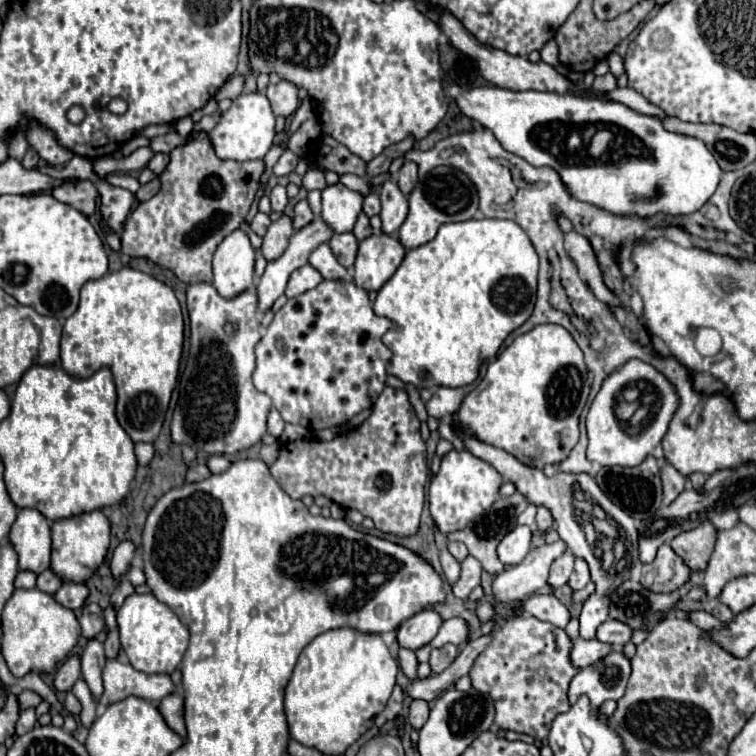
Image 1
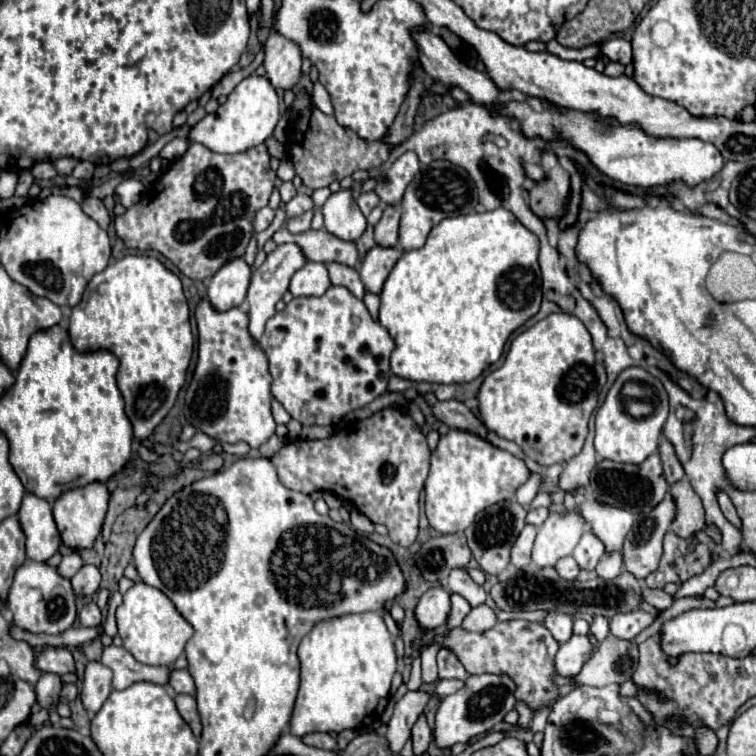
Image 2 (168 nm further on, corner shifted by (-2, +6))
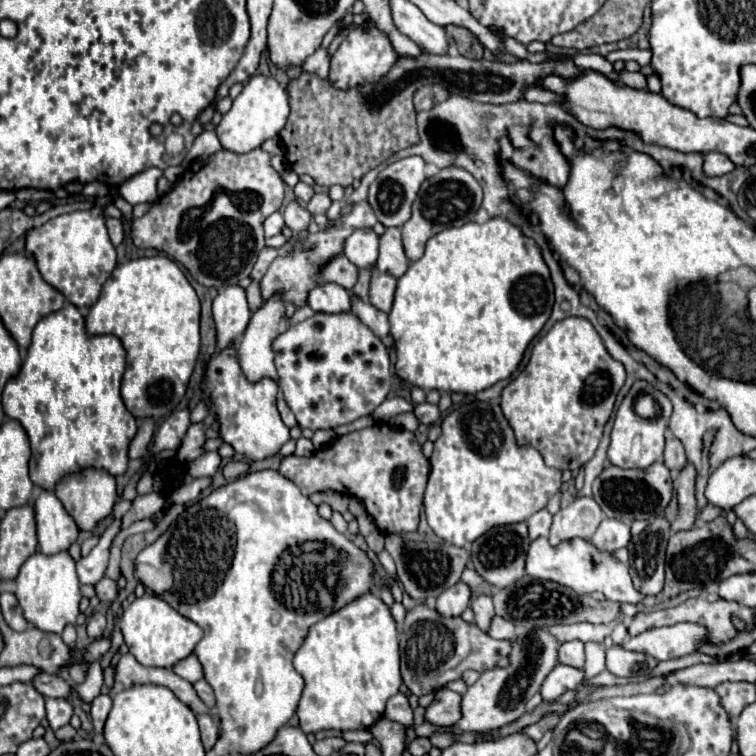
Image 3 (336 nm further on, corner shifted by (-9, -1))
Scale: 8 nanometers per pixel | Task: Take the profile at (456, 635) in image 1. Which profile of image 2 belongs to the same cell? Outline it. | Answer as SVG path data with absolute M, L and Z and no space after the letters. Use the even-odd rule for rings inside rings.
M479 605L471 609L471 613L461 623L461 627L467 631L485 631L491 629L493 625L497 625L497 615L495 609L491 609L489 605Z

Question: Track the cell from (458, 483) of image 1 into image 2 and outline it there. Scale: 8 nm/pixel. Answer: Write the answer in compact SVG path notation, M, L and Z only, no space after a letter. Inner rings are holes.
M449 429L431 451L431 467L425 481L425 515L429 525L443 535L465 531L479 511L499 501L515 499L515 491L529 479L529 473L525 461L509 451L491 445L475 433Z

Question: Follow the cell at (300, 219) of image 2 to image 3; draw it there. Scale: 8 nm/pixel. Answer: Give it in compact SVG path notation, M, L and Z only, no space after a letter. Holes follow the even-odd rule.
M290 204L284 212L282 212L284 220L286 220L286 226L292 230L292 232L302 232L302 230L308 230L308 224L310 224L310 214L308 210L304 210L302 206L296 206L296 204Z

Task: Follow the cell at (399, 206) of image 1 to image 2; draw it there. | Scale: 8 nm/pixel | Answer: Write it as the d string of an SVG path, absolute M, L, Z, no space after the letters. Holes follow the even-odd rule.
M389 205L385 207L381 221L375 225L373 239L379 247L397 247L397 231L399 231L399 209Z

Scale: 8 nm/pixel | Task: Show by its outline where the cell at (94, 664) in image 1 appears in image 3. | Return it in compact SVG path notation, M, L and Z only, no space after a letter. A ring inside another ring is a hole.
M98 694L92 702L92 708L90 708L90 718L92 718L92 724L94 724L94 730L100 734L102 728L104 728L104 722L108 718L108 712L112 708L112 696L110 694Z

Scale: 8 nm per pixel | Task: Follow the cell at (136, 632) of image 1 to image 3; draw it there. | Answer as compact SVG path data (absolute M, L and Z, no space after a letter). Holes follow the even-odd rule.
M144 594L142 598L136 598L124 610L124 614L120 618L120 630L124 634L124 642L134 658L142 666L158 666L158 668L172 668L174 664L178 664L180 660L190 656L194 646L204 636L204 632L198 624L194 624L192 620L178 614L160 596L152 596L152 594Z

